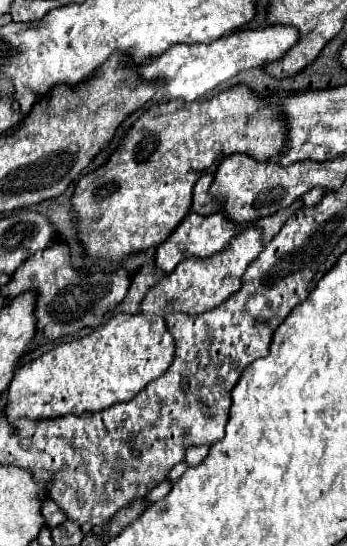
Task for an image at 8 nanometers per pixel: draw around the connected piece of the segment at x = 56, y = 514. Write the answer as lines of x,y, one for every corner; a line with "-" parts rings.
51,499
42,502
42,515
48,529
53,529
67,520
65,514

